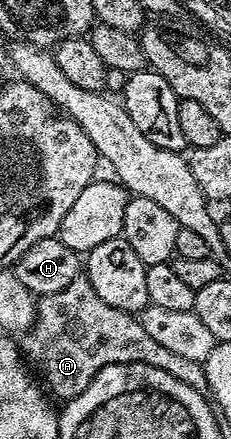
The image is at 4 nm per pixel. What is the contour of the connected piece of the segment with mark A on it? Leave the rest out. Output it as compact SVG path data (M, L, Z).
M86 275L73 279L73 283L65 287L65 291L38 298L35 324L22 338L21 352L30 368L41 378L42 384L59 397L82 398L85 387L93 384L99 369L106 365L128 365L134 361L164 369L169 375L173 375L175 381L193 387L197 395L211 397L209 379L200 362L184 359L174 351L161 347L161 343L149 339L138 316L117 307L109 307L109 303L105 303L101 295L93 291Z

